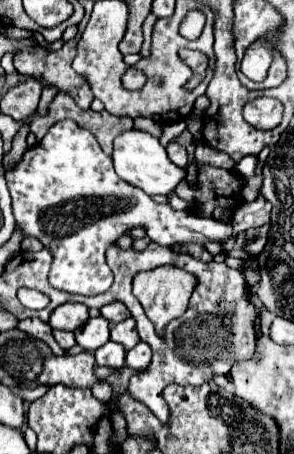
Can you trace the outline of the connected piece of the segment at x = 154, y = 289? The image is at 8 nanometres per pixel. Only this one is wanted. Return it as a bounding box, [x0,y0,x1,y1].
[132,265,196,337]

